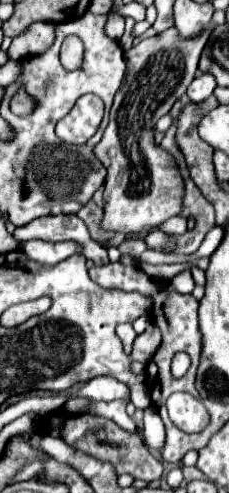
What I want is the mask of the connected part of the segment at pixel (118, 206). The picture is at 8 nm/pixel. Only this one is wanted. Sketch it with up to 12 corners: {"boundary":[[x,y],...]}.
{"boundary":[[171,27],[125,51],[103,139],[103,229],[181,213],[183,175],[153,141],[209,31]]}

